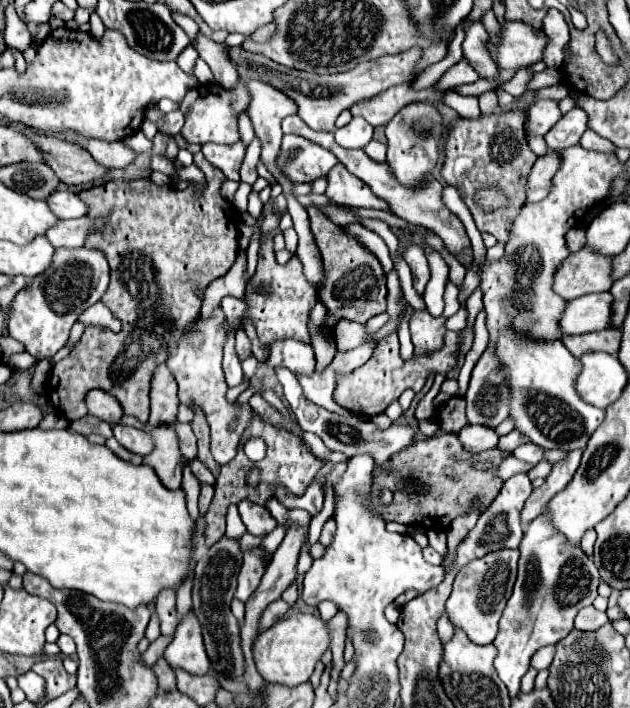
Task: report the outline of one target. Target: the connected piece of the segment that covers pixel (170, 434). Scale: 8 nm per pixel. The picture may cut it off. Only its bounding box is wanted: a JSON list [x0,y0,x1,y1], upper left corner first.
[143,426,183,490]

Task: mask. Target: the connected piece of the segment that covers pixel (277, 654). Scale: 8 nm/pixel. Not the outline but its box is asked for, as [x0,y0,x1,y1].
[253,614,329,688]

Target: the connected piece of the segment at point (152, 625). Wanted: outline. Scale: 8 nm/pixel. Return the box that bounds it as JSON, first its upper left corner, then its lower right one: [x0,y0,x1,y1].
[145,604,161,642]

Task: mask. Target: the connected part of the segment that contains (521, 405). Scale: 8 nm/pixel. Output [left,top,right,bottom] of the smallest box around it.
[497,328,605,448]

